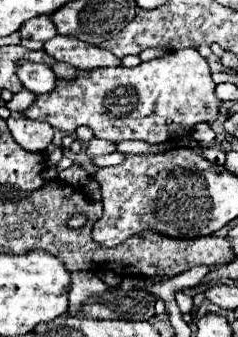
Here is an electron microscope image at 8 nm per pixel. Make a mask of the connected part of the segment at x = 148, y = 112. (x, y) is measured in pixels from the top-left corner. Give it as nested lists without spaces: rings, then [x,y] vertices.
[[[181,49],[133,69],[107,67],[79,71],[75,79],[59,77],[49,95],[39,95],[33,105],[23,111],[23,117],[47,121],[65,133],[87,125],[95,137],[113,143],[123,139],[139,139],[145,143],[173,141],[189,135],[201,121],[211,123],[217,115],[219,99],[215,97],[215,83],[207,61],[195,49]]]

